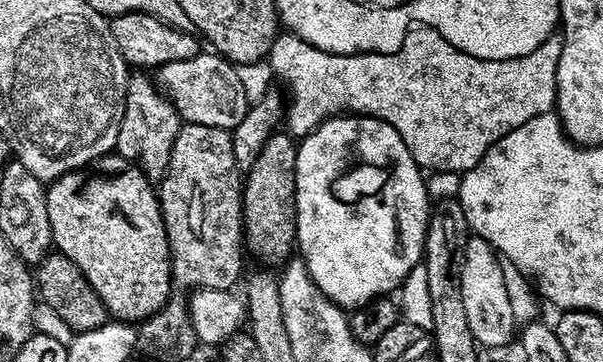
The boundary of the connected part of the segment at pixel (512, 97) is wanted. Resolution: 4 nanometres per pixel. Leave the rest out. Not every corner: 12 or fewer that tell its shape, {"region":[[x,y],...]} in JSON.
{"region":[[413,27],[393,53],[284,31],[266,60],[286,129],[390,123],[463,175],[553,112],[563,40],[478,59]]}

